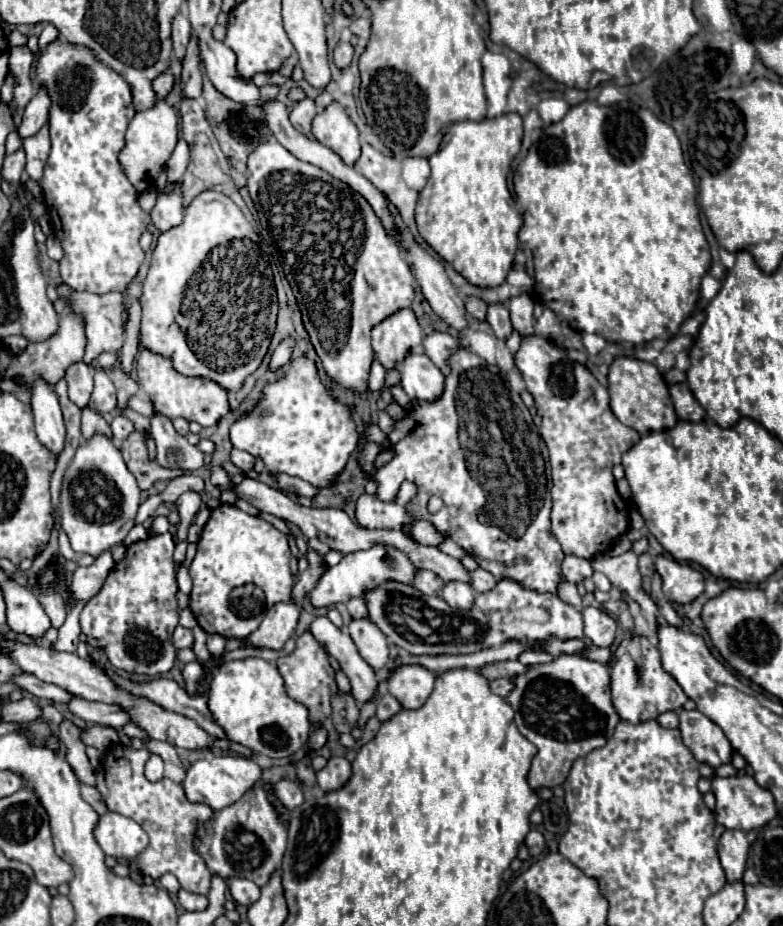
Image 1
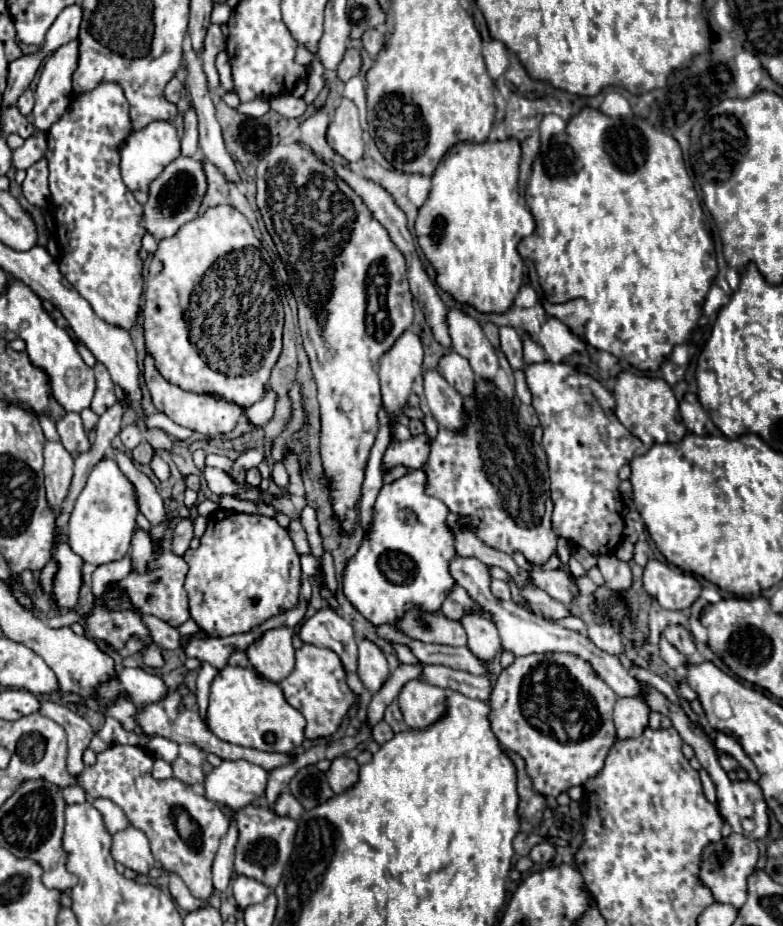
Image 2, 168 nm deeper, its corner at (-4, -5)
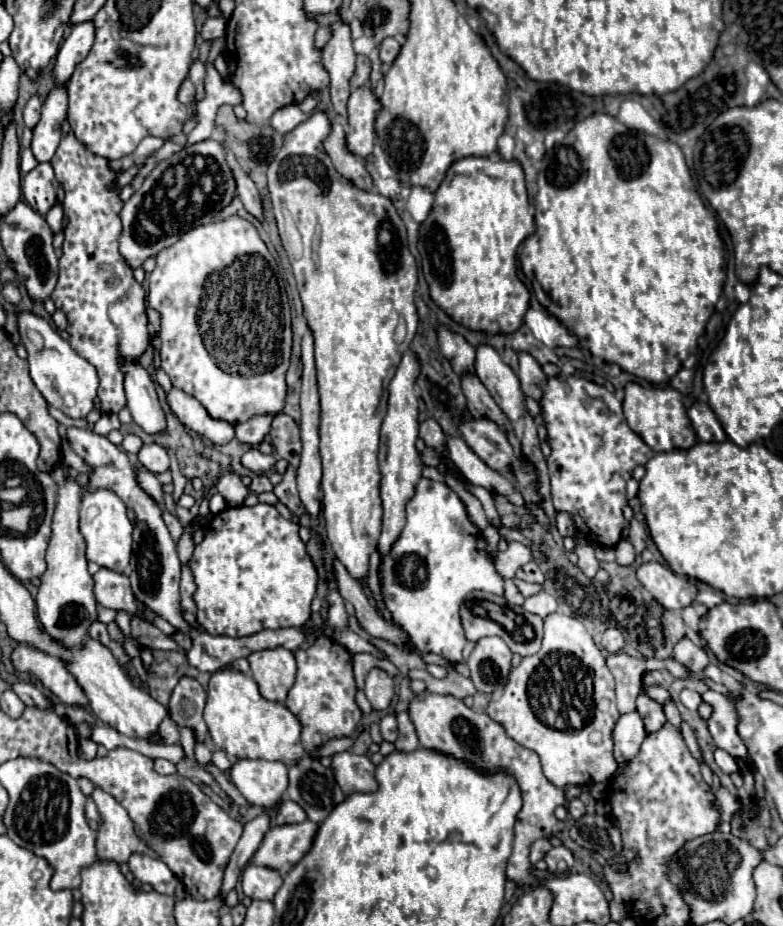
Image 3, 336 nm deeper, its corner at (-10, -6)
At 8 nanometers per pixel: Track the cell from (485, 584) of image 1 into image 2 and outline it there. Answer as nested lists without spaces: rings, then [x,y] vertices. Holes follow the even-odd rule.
[[[492,579],[492,593],[502,601],[510,601],[510,587],[508,587],[506,581]]]

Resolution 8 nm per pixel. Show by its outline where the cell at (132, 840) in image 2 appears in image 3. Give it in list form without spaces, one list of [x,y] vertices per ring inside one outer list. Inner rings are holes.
[[[134,854],[130,856],[128,866],[130,872],[142,884],[152,884],[154,890],[158,890],[160,894],[168,894],[168,896],[174,894],[174,888],[178,886],[178,878],[162,860],[154,860],[148,854]]]

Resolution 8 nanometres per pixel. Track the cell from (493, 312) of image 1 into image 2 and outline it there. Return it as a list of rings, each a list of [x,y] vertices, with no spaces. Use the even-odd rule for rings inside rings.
[[[512,327],[500,329],[500,349],[506,355],[506,359],[514,371],[526,369],[526,363],[522,359],[522,337],[518,335],[516,329],[512,329]]]

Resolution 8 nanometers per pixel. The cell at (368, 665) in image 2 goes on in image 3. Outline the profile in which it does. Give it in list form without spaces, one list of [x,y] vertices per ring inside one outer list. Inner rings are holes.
[[[372,668],[366,676],[364,692],[374,710],[384,710],[394,696],[394,682],[382,668]]]

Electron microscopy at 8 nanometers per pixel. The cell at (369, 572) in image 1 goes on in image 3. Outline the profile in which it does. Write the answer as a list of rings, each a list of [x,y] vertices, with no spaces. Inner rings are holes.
[[[420,478],[414,496],[406,504],[406,526],[398,540],[392,544],[390,552],[380,562],[380,592],[392,620],[402,626],[422,652],[440,654],[446,660],[462,660],[462,650],[466,646],[466,636],[460,626],[460,604],[472,590],[486,590],[492,594],[504,592],[504,582],[494,570],[492,560],[484,554],[484,538],[478,528],[468,520],[462,500],[444,482],[434,482]]]

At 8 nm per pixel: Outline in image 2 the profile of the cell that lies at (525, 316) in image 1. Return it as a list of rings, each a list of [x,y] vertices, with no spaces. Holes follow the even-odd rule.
[[[522,335],[522,343],[524,343],[524,361],[530,365],[530,363],[544,363],[548,357],[544,355],[544,349],[534,343],[530,339],[530,335]]]

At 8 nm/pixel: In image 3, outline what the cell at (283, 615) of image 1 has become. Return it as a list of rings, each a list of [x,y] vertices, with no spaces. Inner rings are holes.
[[[268,648],[248,656],[252,676],[258,682],[260,694],[266,700],[284,702],[296,678],[296,658],[292,650]]]

